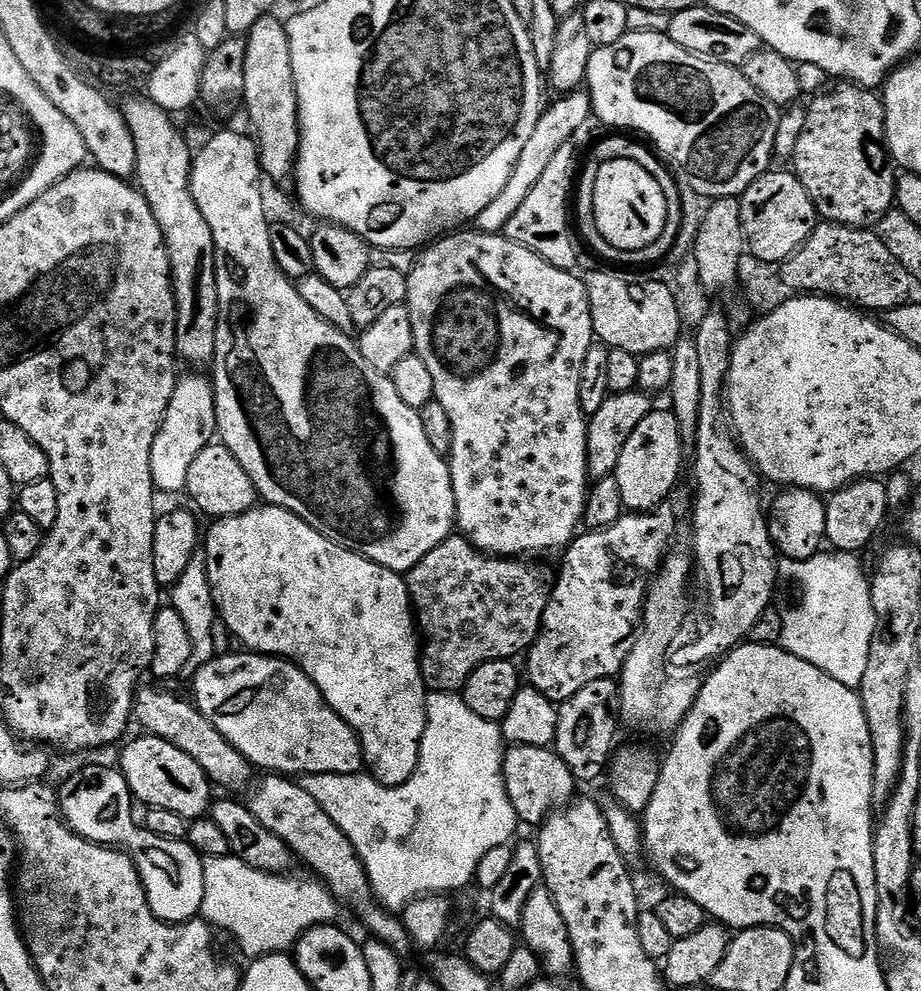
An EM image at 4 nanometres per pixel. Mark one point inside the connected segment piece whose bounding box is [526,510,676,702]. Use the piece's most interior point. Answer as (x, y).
(594, 611)

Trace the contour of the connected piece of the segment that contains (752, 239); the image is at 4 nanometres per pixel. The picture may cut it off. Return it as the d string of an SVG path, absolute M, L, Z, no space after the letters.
M795 171L763 172L739 197L741 204L741 230L749 253L762 262L781 265L788 260L810 238L816 228L818 217L806 186L796 177Z

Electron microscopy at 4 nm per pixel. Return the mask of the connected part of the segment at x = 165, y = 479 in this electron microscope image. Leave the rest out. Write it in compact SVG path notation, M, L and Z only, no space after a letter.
M181 375L176 381L176 389L170 398L170 406L166 406L166 414L160 423L158 434L154 438L154 450L150 450L150 474L152 475L152 487L157 493L184 492L186 486L186 474L190 474L190 466L198 454L207 444L213 443L217 435L216 430L216 399L212 389L212 380L204 376Z

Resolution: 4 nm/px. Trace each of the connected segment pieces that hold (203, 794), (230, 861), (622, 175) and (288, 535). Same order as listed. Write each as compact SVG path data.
M140 734L137 740L130 741L121 750L118 767L133 797L139 803L141 800L144 806L171 810L189 822L209 815L214 799L214 785L202 766L198 766L190 754L178 750L178 746L170 746L170 742L157 736Z
M231 854L222 858L203 857L204 861L204 897L200 907L200 916L212 925L213 929L229 932L236 944L248 955L248 958L274 956L295 949L296 944L310 930L319 924L331 924L337 918L338 901L319 879L303 880L293 874L277 874L254 870L246 866L237 856Z
M610 160L602 164L594 182L594 218L602 238L610 246L643 252L666 226L666 198L647 168L630 160Z
M257 506L246 514L238 514L230 518L222 518L213 523L213 528L206 532L202 550L208 559L208 577L212 600L216 603L219 619L241 640L245 649L258 652L262 656L279 656L291 660L300 667L318 686L324 695L324 701L345 720L354 730L364 751L364 768L367 775L374 777L382 786L402 786L412 777L418 766L418 758L422 750L422 734L428 721L428 705L426 703L429 689L424 686L420 669L421 641L418 639L418 625L414 619L412 600L408 597L408 581L401 573L391 572L378 566L373 560L359 556L348 548L339 548L330 538L318 534L302 518L298 518L285 508Z

